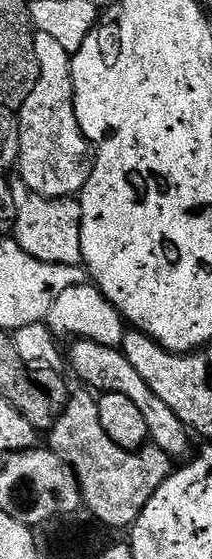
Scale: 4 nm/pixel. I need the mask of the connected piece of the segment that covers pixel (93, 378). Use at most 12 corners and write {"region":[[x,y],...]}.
{"region":[[75,339],[69,367],[95,393],[137,405],[148,440],[171,460],[192,432],[120,348]]}

